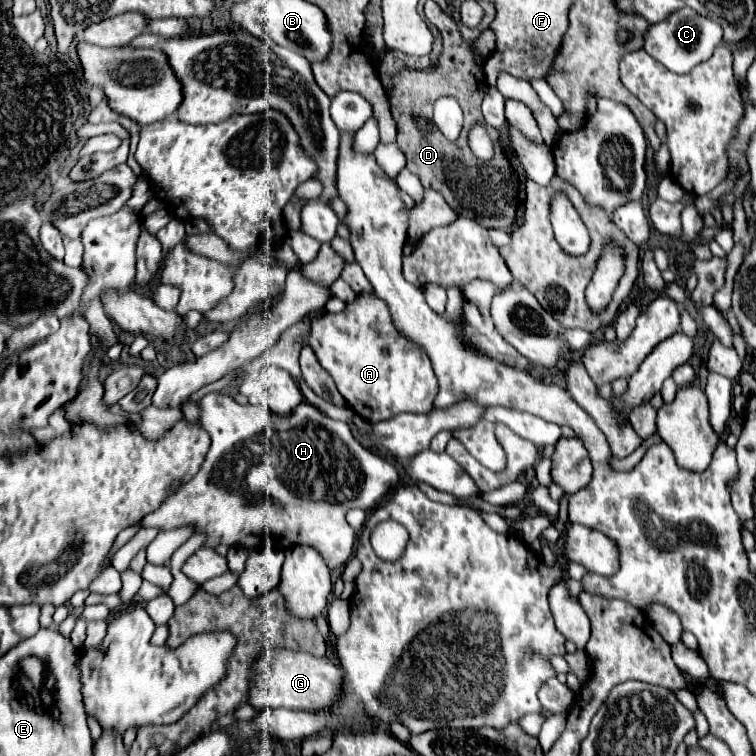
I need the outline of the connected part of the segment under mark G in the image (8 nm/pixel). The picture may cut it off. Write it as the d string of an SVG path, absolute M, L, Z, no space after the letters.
M266 648L262 660L256 662L254 686L250 690L250 704L254 708L288 708L288 710L302 710L302 712L326 712L330 710L340 698L344 674L342 668L314 656L306 656L302 652L286 652L276 648Z

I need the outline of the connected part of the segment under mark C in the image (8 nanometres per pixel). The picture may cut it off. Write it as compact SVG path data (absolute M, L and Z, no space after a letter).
M684 6L678 12L674 12L670 18L666 18L662 24L650 26L650 32L646 34L644 50L650 56L654 56L660 64L664 64L668 70L676 74L688 74L694 66L708 60L720 42L722 42L722 28L718 28L718 24L714 24L712 20L698 16L692 8Z

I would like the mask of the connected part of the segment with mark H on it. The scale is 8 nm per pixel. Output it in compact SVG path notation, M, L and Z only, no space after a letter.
M210 392L206 394L204 398L198 400L198 408L200 408L200 426L208 432L212 444L210 444L210 450L198 470L198 476L194 476L190 482L186 482L174 496L170 496L158 510L150 512L148 516L144 516L140 522L146 524L146 526L156 526L160 532L164 530L172 530L172 528L186 528L186 526L192 526L194 528L194 534L204 534L206 536L206 542L204 542L204 548L210 548L210 550L216 550L220 544L232 548L232 546L244 546L244 538L246 536L258 536L260 532L264 530L272 530L278 540L280 540L280 546L282 548L292 548L296 544L304 544L304 546L310 546L314 548L324 564L330 568L330 570L336 570L336 568L342 568L346 564L346 560L350 558L352 554L352 548L354 548L354 540L356 540L356 534L354 530L348 526L346 522L346 512L352 510L352 508L360 508L360 510L372 510L376 506L376 502L398 482L398 470L386 462L384 458L376 456L374 450L362 446L362 442L358 442L354 436L352 436L352 430L346 422L336 422L332 418L328 418L326 414L314 410L312 406L304 406L304 412L302 406L292 412L290 416L274 416L272 412L266 412L266 408L256 408L256 406L240 406L236 404L228 394L224 392Z

